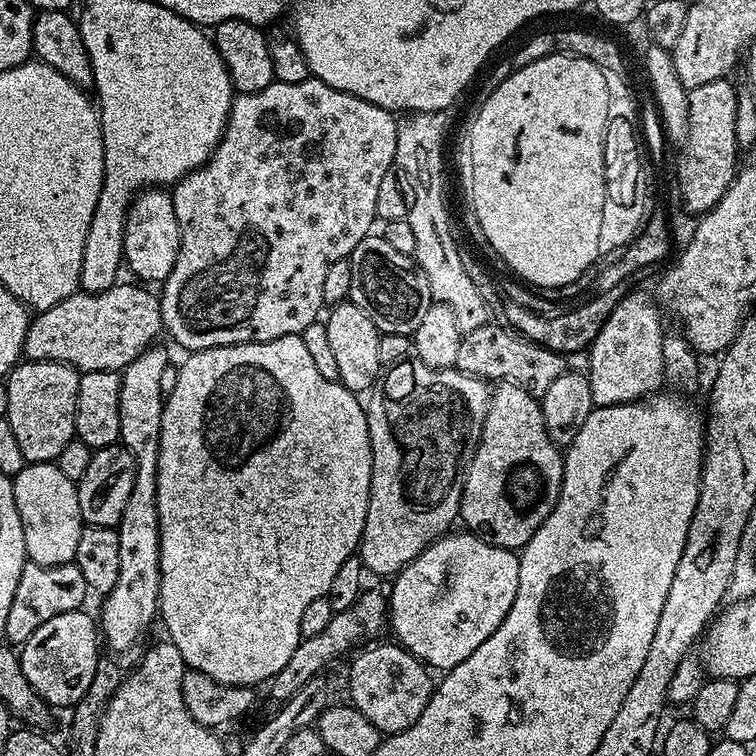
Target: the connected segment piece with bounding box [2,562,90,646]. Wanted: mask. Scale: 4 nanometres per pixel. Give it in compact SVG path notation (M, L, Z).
M25 563L22 578L18 578L18 590L14 590L14 602L10 602L10 615L6 618L3 639L9 645L23 646L30 634L42 626L42 622L50 622L50 618L58 618L58 614L77 611L87 596L90 596L90 589L76 563L56 566Z

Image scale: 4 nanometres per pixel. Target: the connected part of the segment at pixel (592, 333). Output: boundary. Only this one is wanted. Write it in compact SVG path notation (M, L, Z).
M619 287L611 288L605 292L597 291L595 295L590 297L585 304L580 304L577 308L570 309L569 312L560 312L557 316L535 312L526 306L518 306L518 302L505 299L503 301L505 318L503 317L503 319L506 321L507 327L519 332L527 340L541 344L544 348L549 348L561 354L580 351L580 353L583 353L592 347L594 338L598 338L598 330L602 330L606 318L610 318L614 306L618 306L618 302L622 302L626 292L623 287Z

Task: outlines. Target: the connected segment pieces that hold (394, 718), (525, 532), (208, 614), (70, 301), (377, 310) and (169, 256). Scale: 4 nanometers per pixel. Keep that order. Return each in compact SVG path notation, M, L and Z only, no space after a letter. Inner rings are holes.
M373 643L351 657L348 696L352 699L349 700L351 707L357 708L368 721L374 722L380 733L391 734L406 730L418 722L418 714L426 710L426 702L430 702L432 697L434 676L418 657L410 655L399 644L380 643Z
M501 383L497 388L500 389L491 393L480 444L476 447L472 465L468 467L468 477L464 480L459 519L462 524L464 520L463 527L467 531L476 533L480 539L499 548L520 550L530 542L530 538L534 538L558 502L564 477L564 458L546 430L540 400L517 384Z
M303 335L283 336L270 342L261 344L231 344L221 348L202 348L192 350L187 353L184 361L178 364L178 383L174 386L173 392L166 397L164 409L162 410L162 430L160 431L160 445L158 446L158 474L156 475L156 501L158 502L158 526L160 527L160 607L158 609L159 619L164 619L164 628L168 631L167 639L174 646L178 646L178 654L182 654L185 665L188 668L198 670L214 682L225 684L226 686L257 686L263 682L271 681L272 677L290 662L290 654L299 646L302 639L300 627L302 626L302 614L314 598L327 596L330 590L330 581L334 574L338 574L338 566L346 562L346 558L357 555L362 530L366 526L366 510L368 509L368 499L370 498L370 486L372 485L372 447L368 437L368 414L363 403L359 404L357 393L341 384L339 380L326 378L314 366L314 361L310 359L310 353L306 351L306 342Z
M117 282L101 292L77 290L70 298L58 302L58 306L50 306L50 310L45 312L36 312L31 317L26 330L23 355L29 360L68 364L81 374L120 372L127 364L134 362L138 354L153 347L159 341L156 339L164 332L159 295L151 287L141 286L136 282L131 283Z
M370 234L365 240L358 242L358 246L351 254L350 263L352 273L348 300L357 304L362 310L366 310L366 314L370 314L370 322L374 322L374 326L381 334L411 336L416 332L418 325L422 323L423 316L426 315L426 310L430 310L434 301L430 282L415 259L406 254L398 254L398 250L394 250L394 246L390 246L390 242L386 242L383 235Z
M149 186L137 195L128 209L128 217L124 219L124 259L123 263L133 272L135 279L149 285L159 285L174 270L174 262L178 262L178 246L180 245L180 227L178 214L174 214L174 202L171 191L160 186Z

